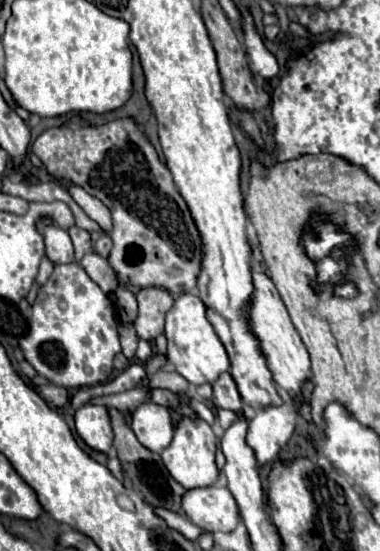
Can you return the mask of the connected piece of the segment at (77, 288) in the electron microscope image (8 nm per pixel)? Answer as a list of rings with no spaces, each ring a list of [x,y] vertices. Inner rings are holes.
[[[80,265],[56,267],[48,283],[38,291],[28,333],[18,339],[18,345],[24,359],[50,383],[68,389],[92,387],[108,381],[114,355],[122,351],[118,323],[116,305]]]

